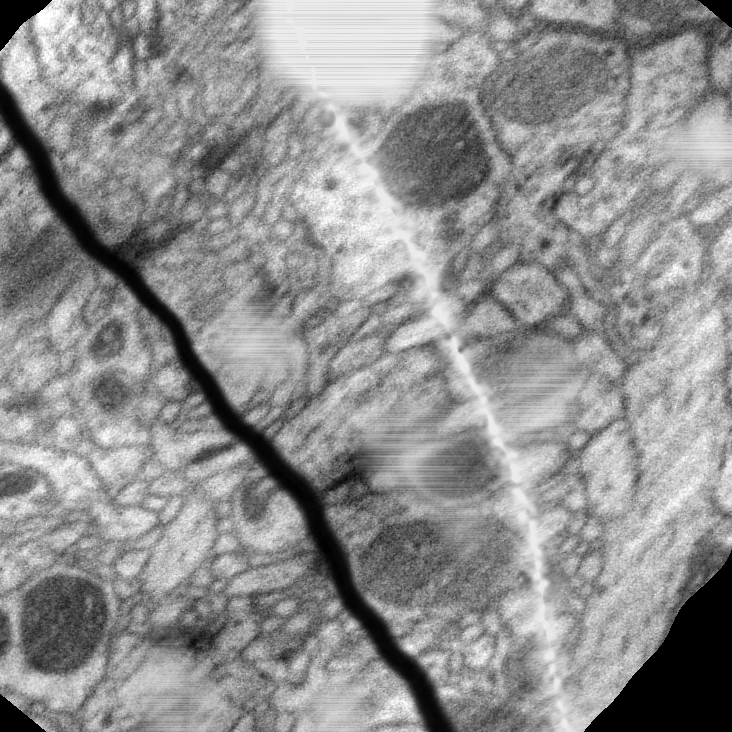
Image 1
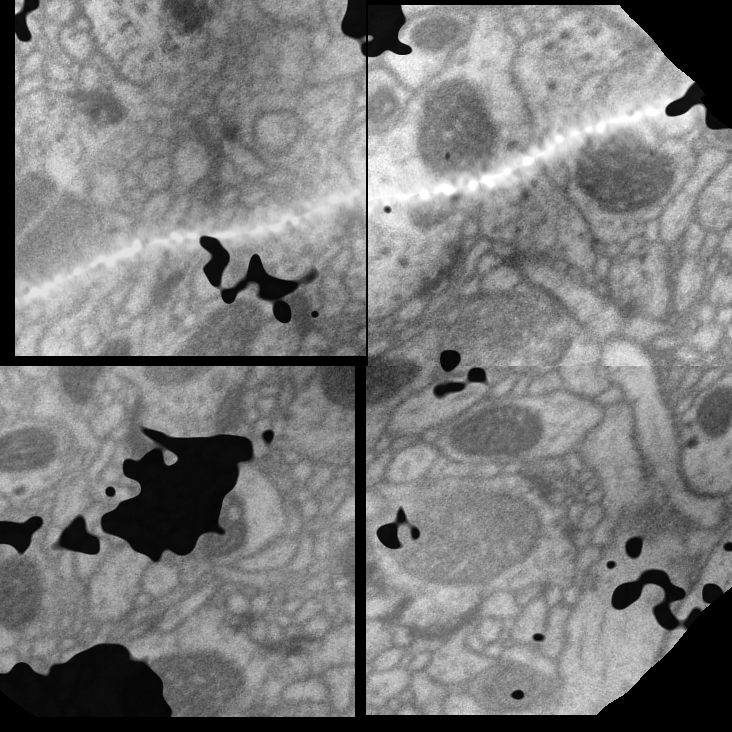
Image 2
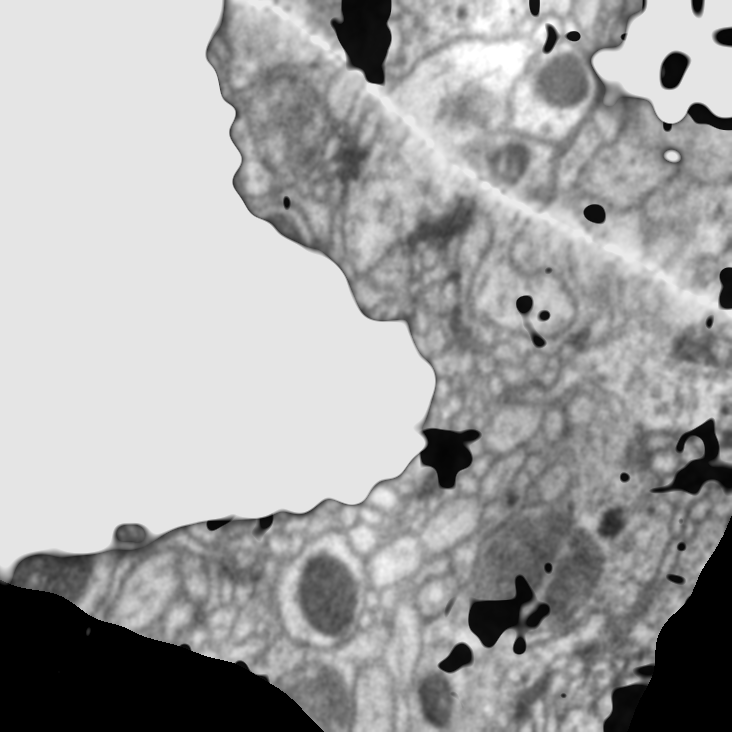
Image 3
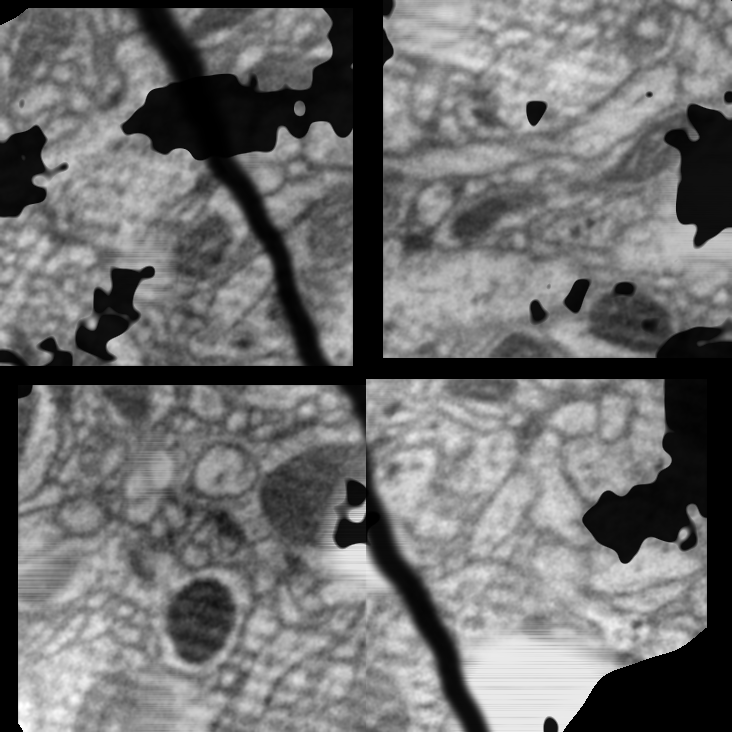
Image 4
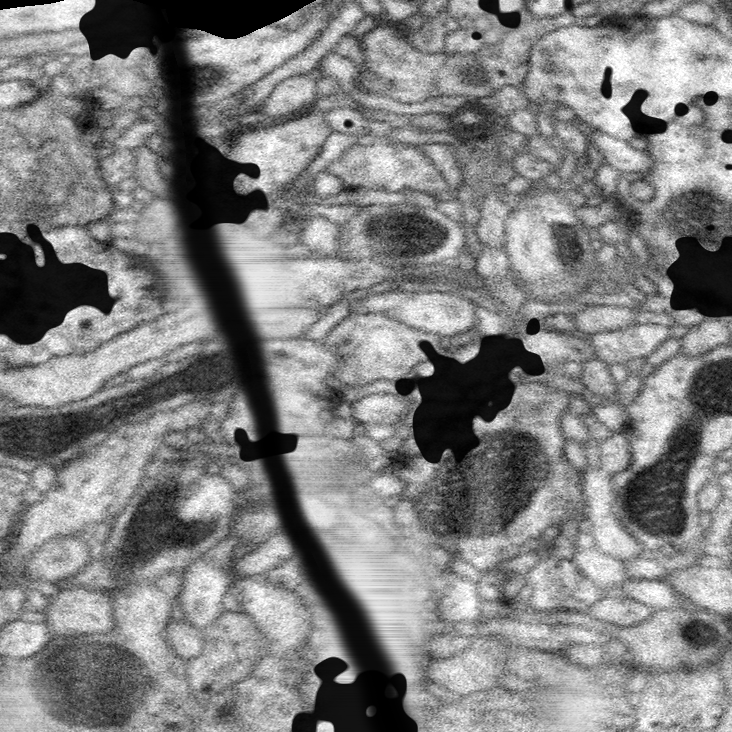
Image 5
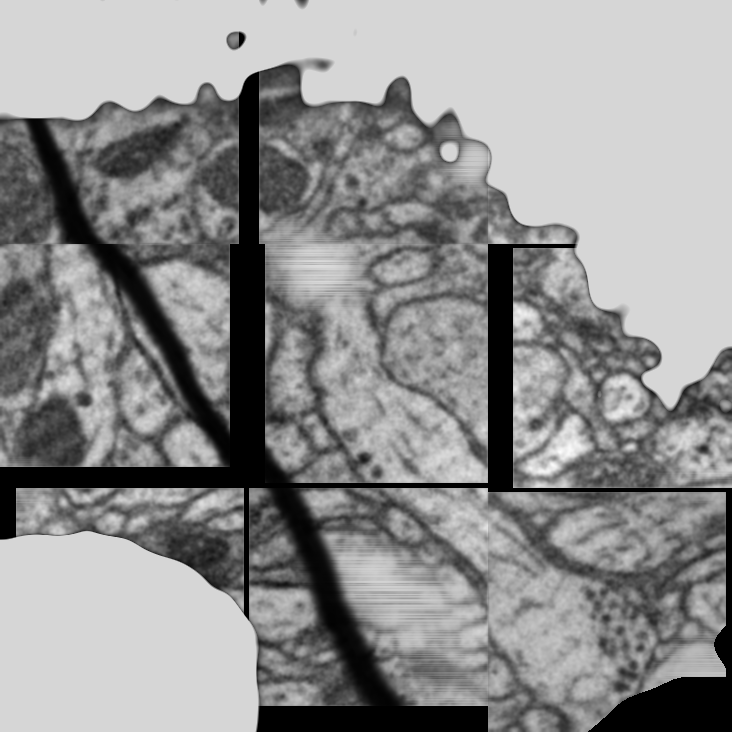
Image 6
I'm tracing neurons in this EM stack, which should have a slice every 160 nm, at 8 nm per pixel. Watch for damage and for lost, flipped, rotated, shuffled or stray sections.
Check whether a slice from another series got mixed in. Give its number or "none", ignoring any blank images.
6

